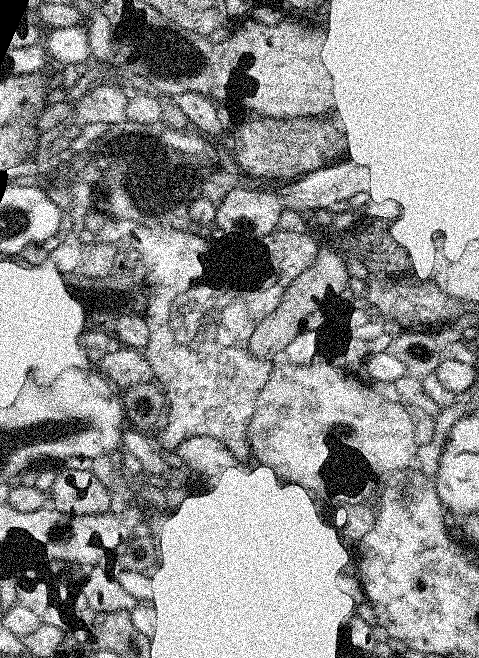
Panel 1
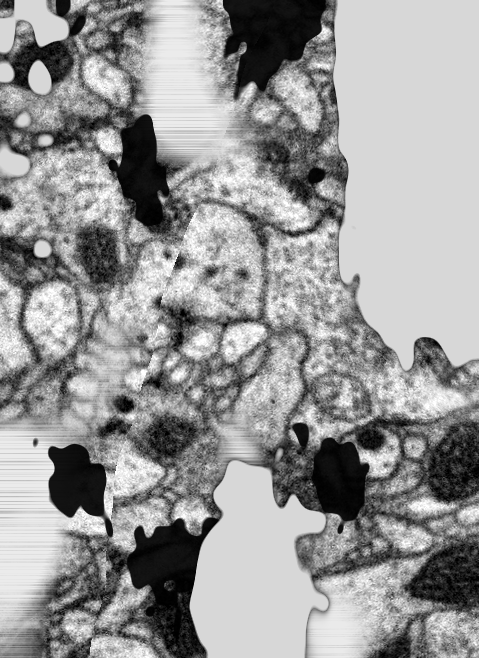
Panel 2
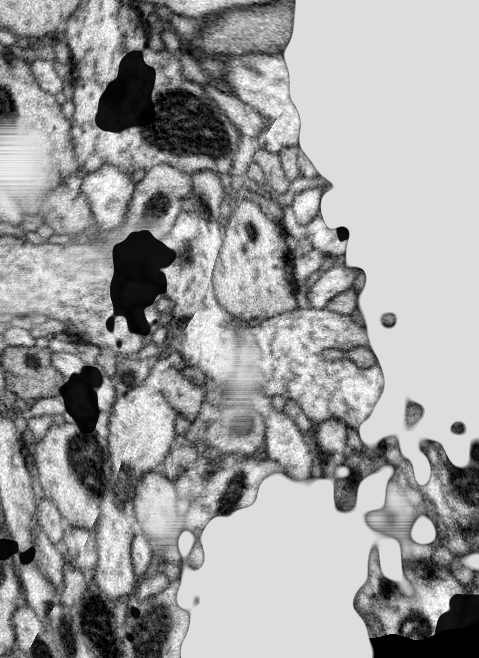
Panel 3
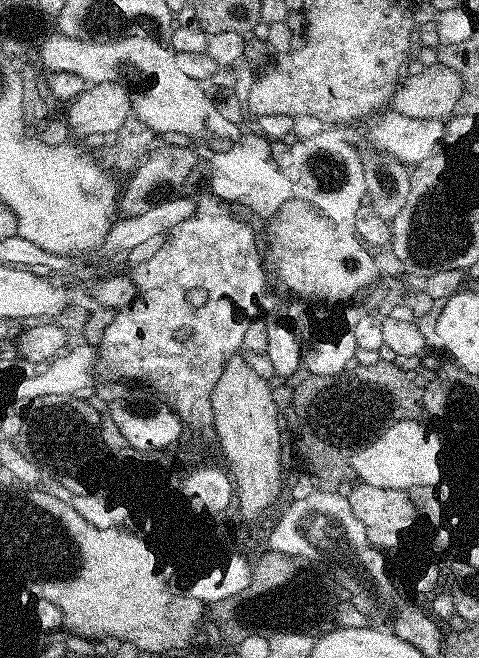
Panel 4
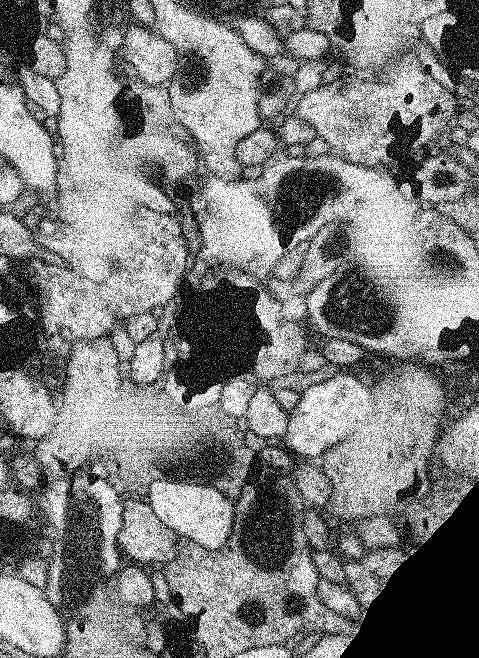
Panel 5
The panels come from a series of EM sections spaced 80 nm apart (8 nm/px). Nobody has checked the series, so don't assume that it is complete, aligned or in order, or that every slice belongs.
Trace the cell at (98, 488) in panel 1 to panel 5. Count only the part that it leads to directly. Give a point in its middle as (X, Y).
(152, 58)

